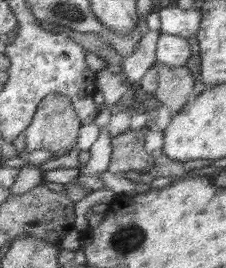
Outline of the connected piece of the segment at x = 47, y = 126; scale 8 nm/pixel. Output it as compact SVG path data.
M61 94L45 97L25 131L24 154L47 149L57 152L76 147L81 122L70 98Z

